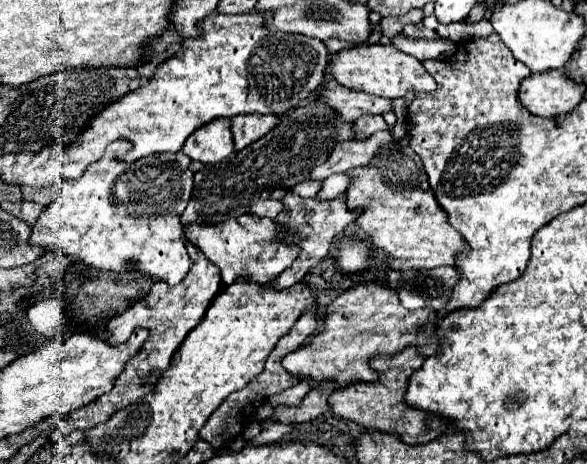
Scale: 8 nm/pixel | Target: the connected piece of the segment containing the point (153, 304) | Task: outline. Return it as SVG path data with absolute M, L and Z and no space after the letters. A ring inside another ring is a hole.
M184 241L184 243L190 253L190 259L194 261L188 275L174 287L170 287L166 281L156 281L152 285L150 293L142 301L138 301L136 305L126 309L122 315L116 315L114 319L110 319L108 331L112 333L110 335L112 343L120 343L120 341L128 339L136 327L150 329L148 343L144 343L144 351L140 351L140 355L136 355L136 359L132 359L132 363L128 363L128 367L124 369L124 375L120 375L120 379L116 379L116 387L108 395L102 395L100 399L96 399L96 403L92 403L80 411L72 411L68 415L66 423L68 423L70 431L74 431L74 429L88 431L88 429L96 427L98 423L108 421L116 411L120 411L120 409L136 403L144 395L148 395L154 389L160 375L168 369L174 353L186 339L188 331L192 331L204 319L204 313L208 311L210 301L218 295L218 291L222 287L220 269L212 261L208 261L196 245L192 245L190 241Z

